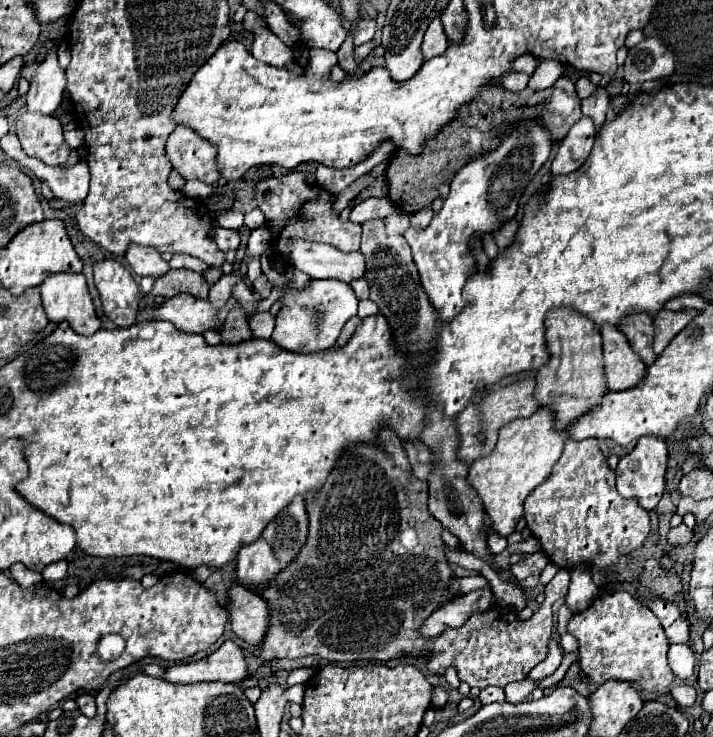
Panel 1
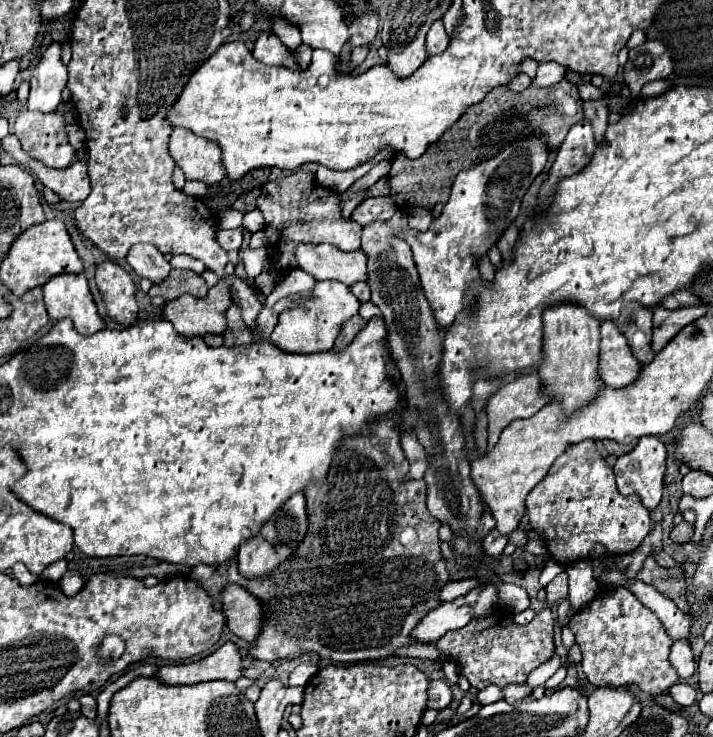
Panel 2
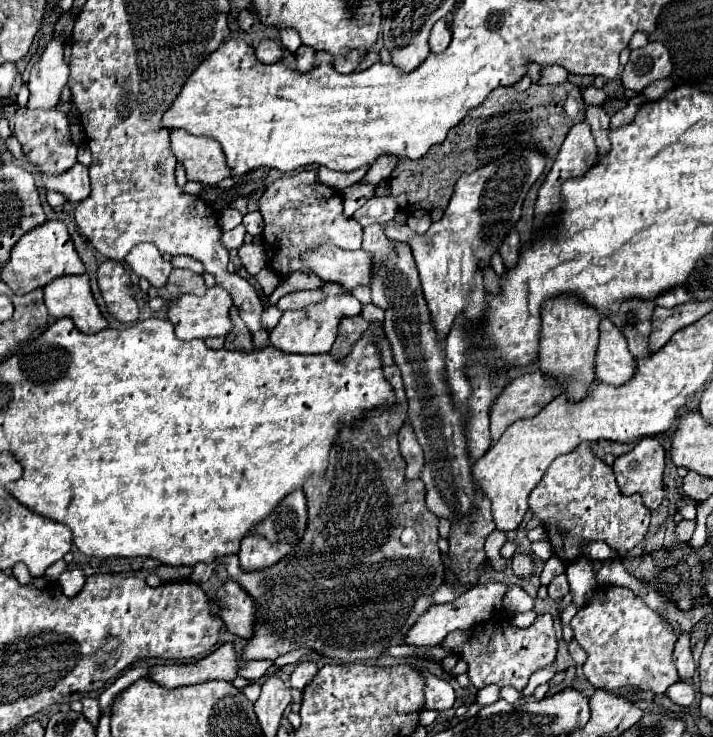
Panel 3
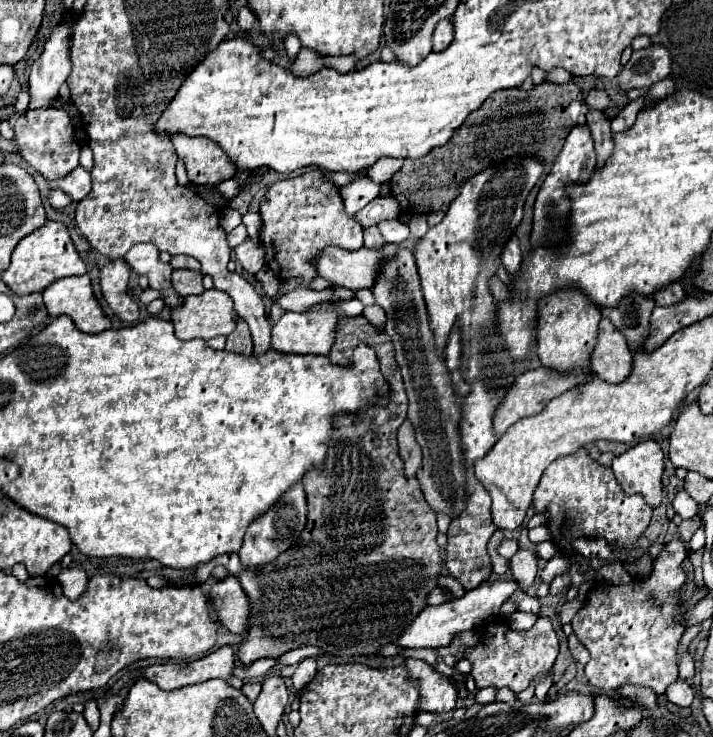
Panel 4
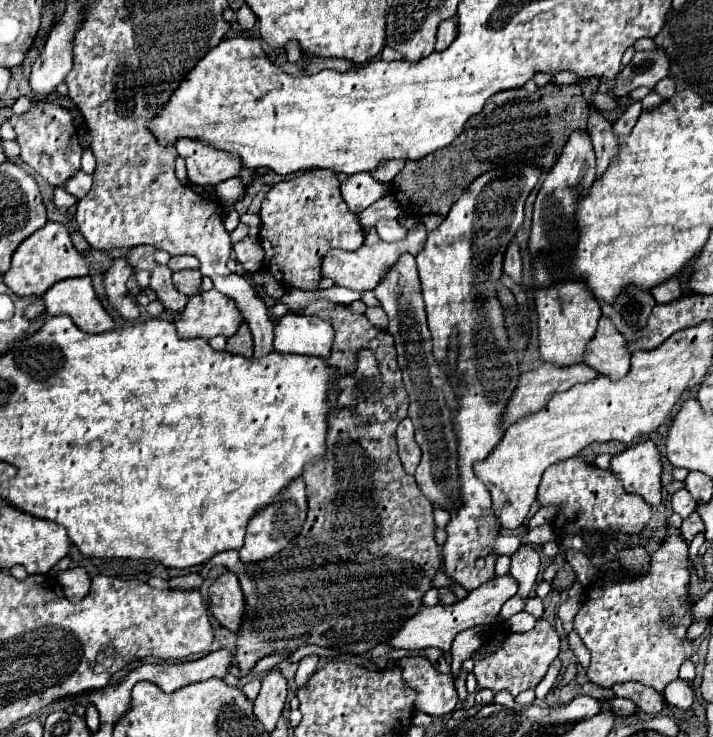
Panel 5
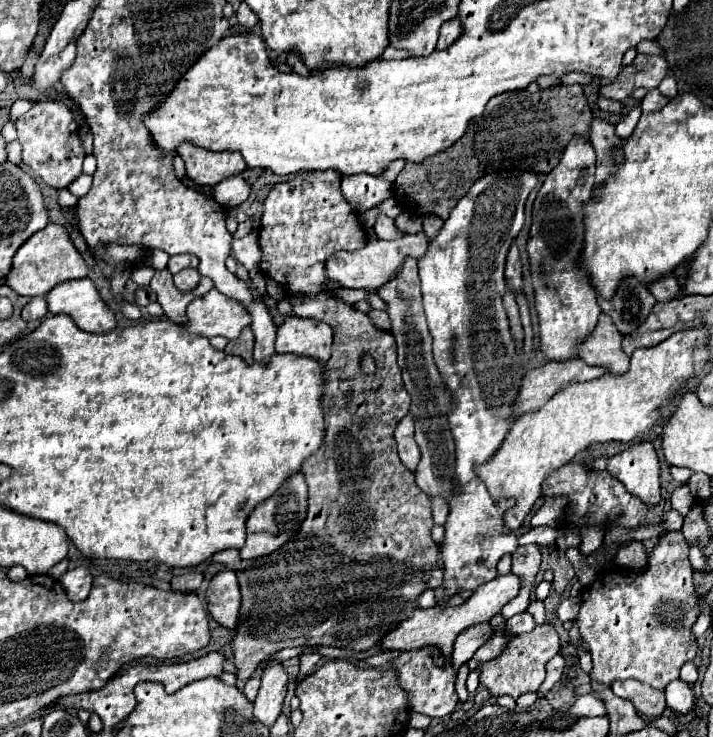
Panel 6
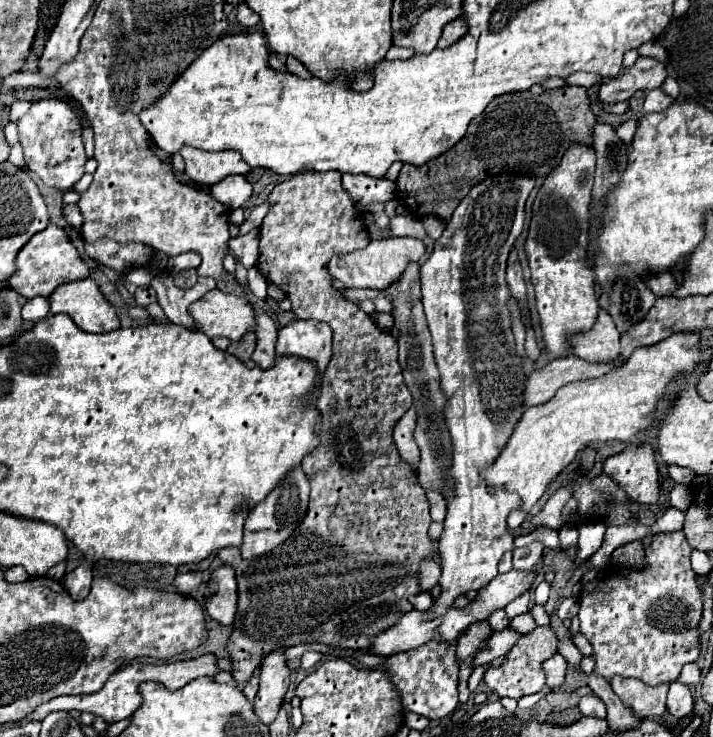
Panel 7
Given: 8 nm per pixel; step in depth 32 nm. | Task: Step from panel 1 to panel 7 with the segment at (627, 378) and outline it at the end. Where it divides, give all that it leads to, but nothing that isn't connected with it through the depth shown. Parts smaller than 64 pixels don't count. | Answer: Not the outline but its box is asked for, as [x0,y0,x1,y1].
[572,310,626,370]

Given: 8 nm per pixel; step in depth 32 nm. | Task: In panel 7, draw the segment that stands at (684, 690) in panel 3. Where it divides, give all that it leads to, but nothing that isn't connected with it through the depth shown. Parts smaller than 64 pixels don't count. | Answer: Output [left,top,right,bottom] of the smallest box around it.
[668,680,694,718]

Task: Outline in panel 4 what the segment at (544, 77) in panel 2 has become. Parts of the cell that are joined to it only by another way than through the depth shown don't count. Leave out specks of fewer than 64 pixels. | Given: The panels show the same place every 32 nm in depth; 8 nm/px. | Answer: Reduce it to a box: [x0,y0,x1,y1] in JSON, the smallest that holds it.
[546,68,572,84]

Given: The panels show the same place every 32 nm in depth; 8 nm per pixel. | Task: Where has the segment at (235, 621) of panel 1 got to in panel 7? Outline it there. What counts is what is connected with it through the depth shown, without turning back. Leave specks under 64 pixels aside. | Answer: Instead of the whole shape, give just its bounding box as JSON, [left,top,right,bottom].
[206,566,238,626]

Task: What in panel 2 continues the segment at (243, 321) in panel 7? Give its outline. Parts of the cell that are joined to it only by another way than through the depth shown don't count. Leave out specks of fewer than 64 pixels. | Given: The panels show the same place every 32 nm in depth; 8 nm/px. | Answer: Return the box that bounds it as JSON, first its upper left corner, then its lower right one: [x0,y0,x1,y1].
[160,280,230,336]

